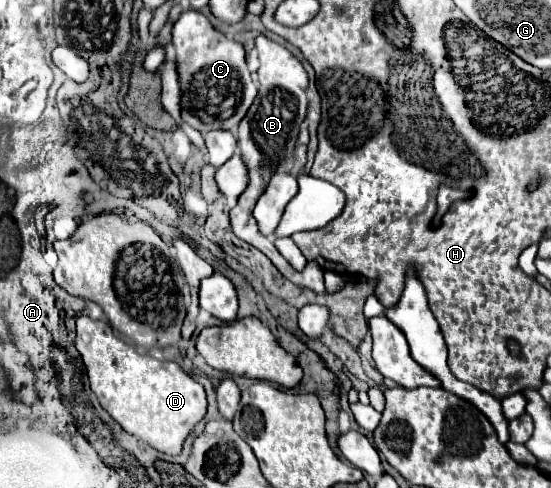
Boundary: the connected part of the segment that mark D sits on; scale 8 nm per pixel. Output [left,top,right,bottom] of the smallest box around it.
[76,315,208,455]

